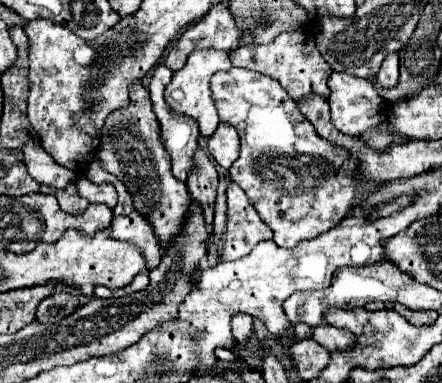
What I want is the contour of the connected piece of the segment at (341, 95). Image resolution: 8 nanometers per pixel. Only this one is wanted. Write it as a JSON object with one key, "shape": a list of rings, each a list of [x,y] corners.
{"shape":[[[334,72],[328,80],[328,86],[332,90],[332,94],[328,98],[332,124],[340,132],[356,136],[360,132],[366,132],[368,128],[378,126],[386,118],[388,102],[378,94],[376,88],[372,88],[372,84],[366,78],[356,78],[356,76],[348,76],[348,74],[342,74],[342,72]]]}

